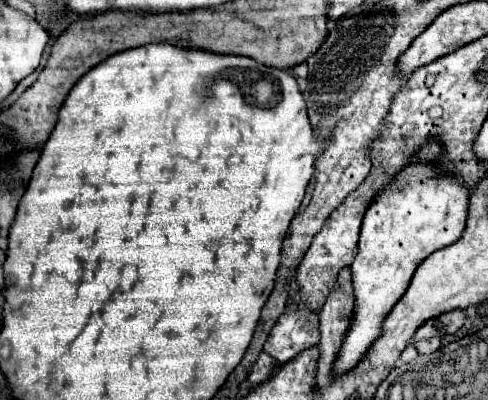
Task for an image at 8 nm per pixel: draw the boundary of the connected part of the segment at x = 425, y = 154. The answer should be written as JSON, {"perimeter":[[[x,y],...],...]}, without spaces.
{"perimeter":[[[439,142],[421,146],[417,162],[413,162],[405,174],[397,174],[397,182],[393,182],[393,186],[385,186],[385,190],[377,194],[377,202],[369,206],[363,218],[359,252],[351,264],[355,306],[351,326],[345,332],[341,350],[333,362],[333,378],[341,378],[351,372],[361,358],[365,358],[371,344],[383,332],[383,320],[405,294],[417,266],[435,250],[453,244],[465,230],[469,190],[465,190],[457,178],[437,174],[431,162],[439,154]]]}

